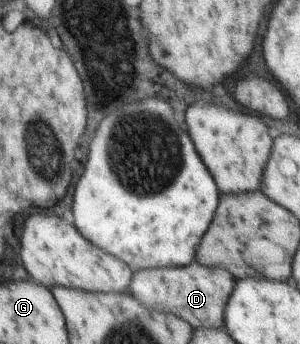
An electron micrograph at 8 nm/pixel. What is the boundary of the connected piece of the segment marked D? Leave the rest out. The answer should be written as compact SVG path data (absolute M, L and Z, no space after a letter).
M194 261L188 266L154 267L134 270L129 291L140 305L158 311L172 311L184 317L194 328L222 328L222 313L228 297L232 297L232 275L224 269L206 266Z

